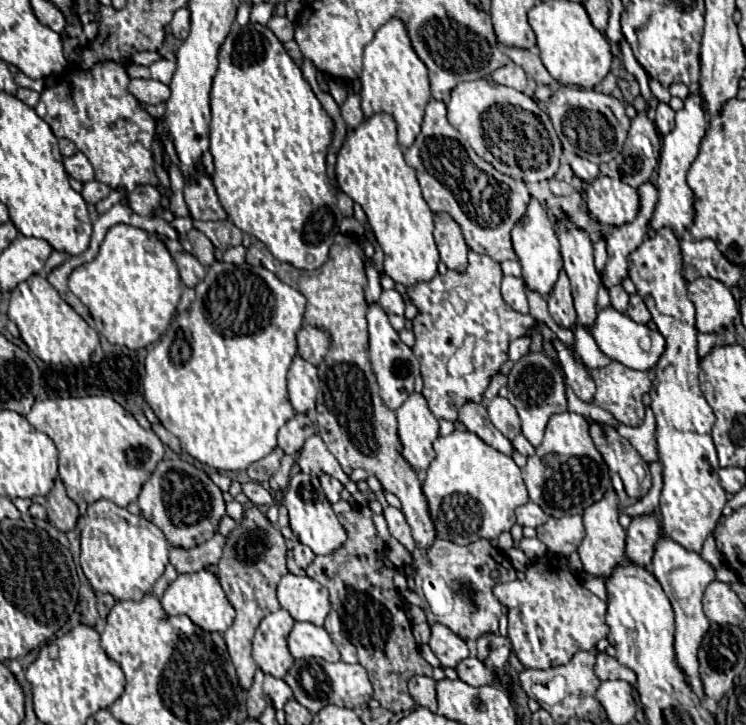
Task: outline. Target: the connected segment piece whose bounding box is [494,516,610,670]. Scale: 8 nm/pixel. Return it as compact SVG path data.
M550 516L548 522L538 528L538 538L550 546L550 556L534 560L524 580L496 584L494 588L494 596L508 608L508 638L512 648L526 668L546 670L568 664L576 652L594 650L596 642L610 632L606 624L606 604L570 574L568 557L577 551L582 536L582 516Z

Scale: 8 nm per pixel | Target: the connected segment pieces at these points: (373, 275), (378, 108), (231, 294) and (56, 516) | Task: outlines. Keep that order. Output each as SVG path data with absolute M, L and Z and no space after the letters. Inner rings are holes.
M373 260L365 268L368 284L365 291L365 299L366 302L370 305L374 302L377 302L381 293L382 293L382 286L380 284L380 276L375 268L375 264Z
M390 20L384 24L374 40L364 48L364 72L360 76L360 106L364 112L364 120L374 114L386 112L396 120L398 126L398 142L402 148L412 146L416 136L420 134L424 108L430 100L430 84L428 84L428 70L422 60L416 56L408 32L402 20Z
M256 266L256 270L248 270L248 272L238 270L236 274L230 270L218 270L214 280L208 280L208 278L212 278L212 276L206 276L206 280L196 286L196 300L190 304L190 308L172 320L170 328L164 332L160 342L154 344L152 350L148 352L146 364L144 364L145 373L142 378L142 387L148 406L154 410L154 414L162 422L162 426L166 430L170 430L180 440L180 448L184 452L188 452L194 460L198 460L210 468L234 472L234 470L246 470L250 464L268 456L276 448L276 434L282 428L282 424L286 424L288 420L292 420L296 416L296 412L288 400L286 372L292 364L292 358L296 356L296 332L302 326L306 298L300 292L296 292L294 288L290 288L288 284L280 282L272 272L268 272L262 266Z
M60 478L54 482L54 488L46 496L46 512L48 512L48 520L60 532L74 530L78 522L78 506L68 498L66 488Z

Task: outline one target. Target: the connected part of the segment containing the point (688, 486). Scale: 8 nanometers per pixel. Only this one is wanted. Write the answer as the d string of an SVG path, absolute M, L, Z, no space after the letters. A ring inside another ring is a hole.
M662 228L656 232L654 238L646 238L638 252L630 256L630 280L636 284L638 296L648 306L652 320L656 322L658 330L666 338L666 352L660 356L656 364L656 378L652 380L650 398L652 398L652 412L656 416L656 446L658 446L658 458L662 464L662 496L660 496L660 514L662 514L662 530L678 542L682 548L690 552L700 552L704 540L712 534L718 518L722 516L722 508L726 506L726 492L720 486L718 480L718 456L716 446L712 442L712 428L714 428L714 412L708 406L700 382L698 382L698 354L696 354L696 320L694 320L694 304L690 302L686 294L686 280L682 276L682 254L678 246L678 238L668 230Z

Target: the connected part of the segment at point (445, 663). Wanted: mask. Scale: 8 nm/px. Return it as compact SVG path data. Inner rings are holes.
M434 624L428 646L440 660L442 668L456 668L464 658L470 656L466 642L458 640L458 636L454 636L448 628L442 628L442 624Z

